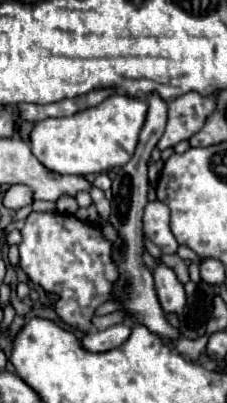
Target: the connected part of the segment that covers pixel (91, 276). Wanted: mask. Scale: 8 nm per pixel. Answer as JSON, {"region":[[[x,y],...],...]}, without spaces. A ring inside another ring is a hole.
{"region":[[[31,212],[25,220],[25,226],[21,228],[21,244],[19,244],[19,264],[31,278],[31,282],[43,286],[45,292],[59,294],[59,300],[55,304],[57,314],[71,324],[75,330],[89,332],[91,318],[95,314],[95,308],[107,300],[111,300],[111,284],[117,280],[117,268],[113,268],[111,260],[111,244],[103,238],[101,230],[97,226],[91,226],[87,222],[77,220],[75,216],[65,216],[59,212]]]}

